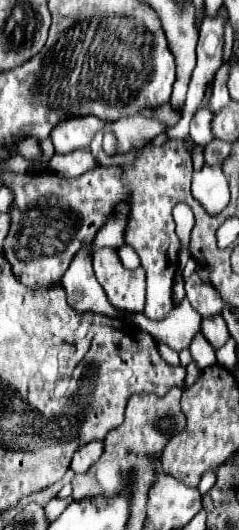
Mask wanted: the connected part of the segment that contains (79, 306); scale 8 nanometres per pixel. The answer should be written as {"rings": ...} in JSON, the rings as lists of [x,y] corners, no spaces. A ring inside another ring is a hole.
{"rings":[[[91,245],[83,247],[79,255],[75,255],[75,259],[71,261],[67,273],[63,275],[63,289],[67,291],[67,303],[77,313],[99,313],[111,319],[127,321],[129,315],[111,307],[103,287],[97,283],[91,267],[91,255],[87,253],[89,249]]]}

